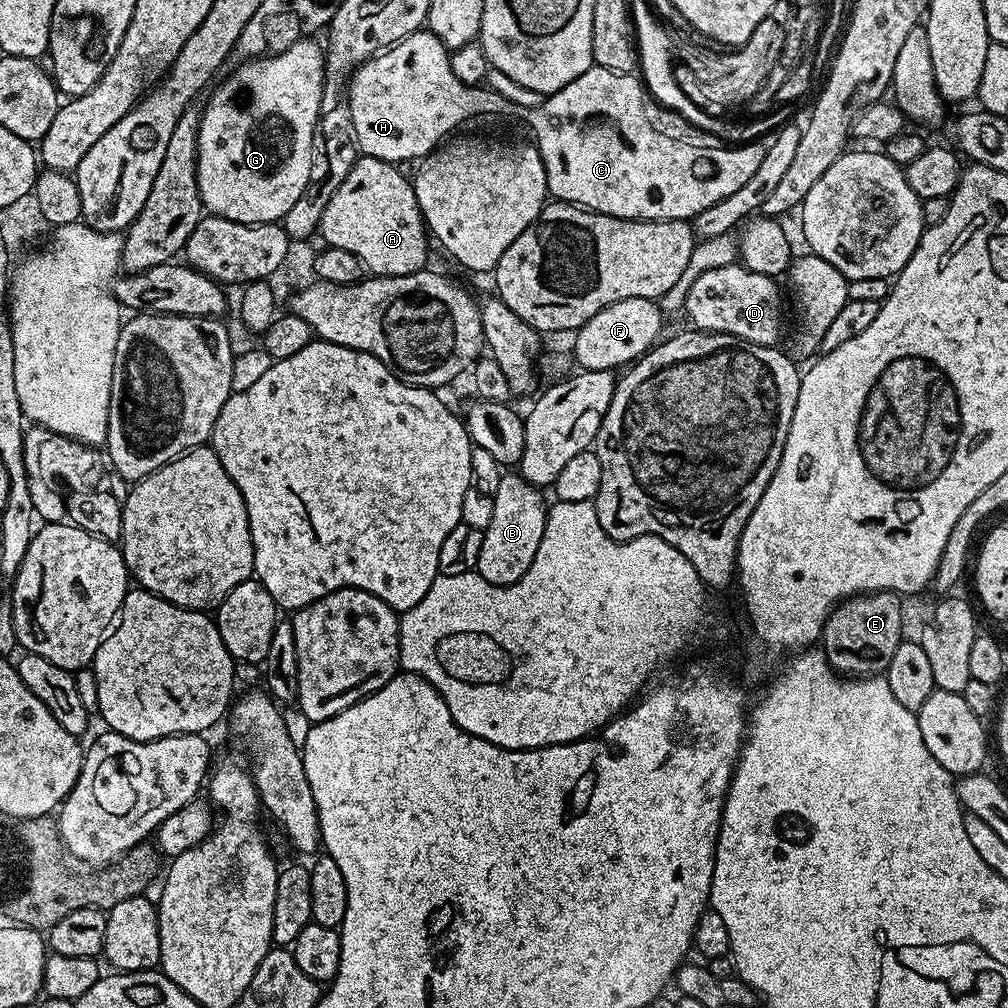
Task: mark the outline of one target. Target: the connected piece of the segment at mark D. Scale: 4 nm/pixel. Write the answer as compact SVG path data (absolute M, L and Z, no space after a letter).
M735 262L724 267L716 267L704 271L690 290L688 290L684 312L692 320L695 329L706 332L728 333L740 337L744 341L754 342L755 345L773 347L778 341L782 328L782 300L779 284L773 277L751 271L743 264Z

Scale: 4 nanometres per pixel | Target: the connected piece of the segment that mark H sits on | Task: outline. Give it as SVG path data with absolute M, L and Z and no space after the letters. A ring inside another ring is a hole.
M421 30L385 48L379 56L373 56L353 72L348 86L348 105L354 122L356 147L363 155L394 165L399 165L400 160L420 162L471 116L508 116L514 112L514 105L502 94L491 90L479 92L479 87L463 84L456 73L454 60L448 56L451 56L450 49L435 34Z

